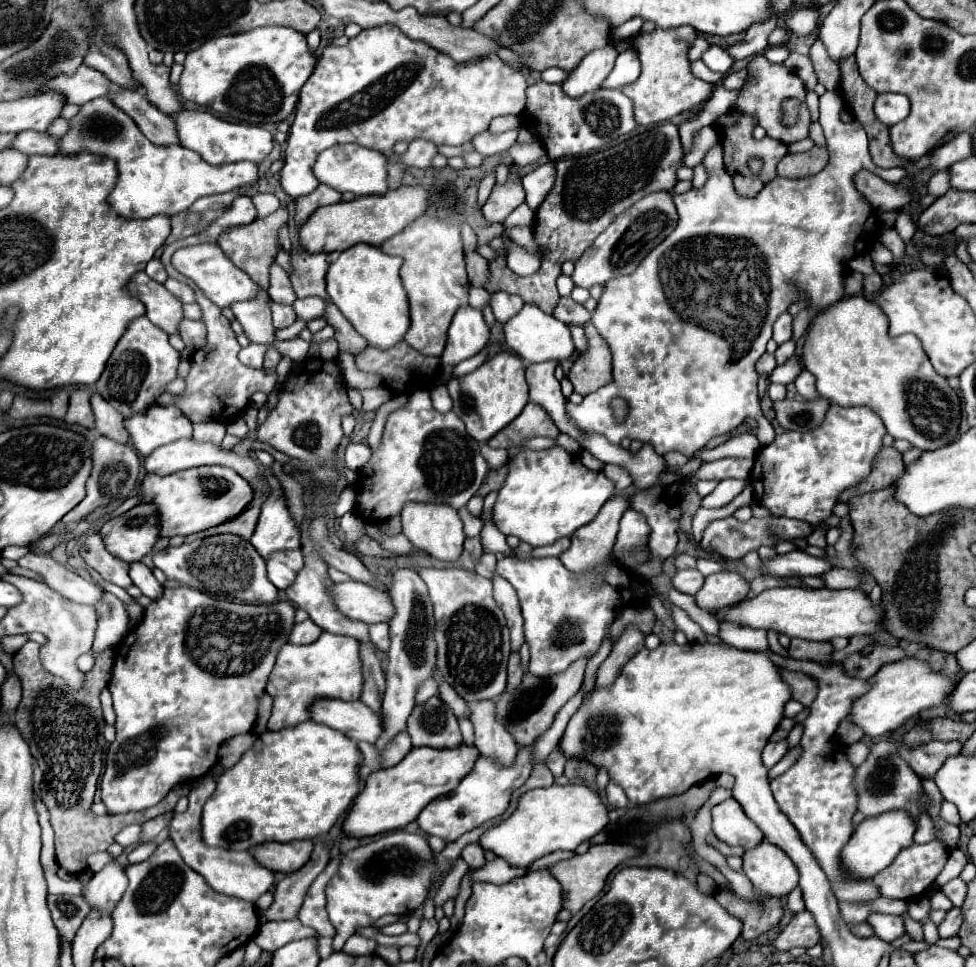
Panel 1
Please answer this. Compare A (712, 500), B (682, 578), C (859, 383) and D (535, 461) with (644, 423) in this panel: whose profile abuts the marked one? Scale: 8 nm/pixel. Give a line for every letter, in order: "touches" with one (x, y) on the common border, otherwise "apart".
A: apart
B: apart
C: touches (830, 305)
D: apart

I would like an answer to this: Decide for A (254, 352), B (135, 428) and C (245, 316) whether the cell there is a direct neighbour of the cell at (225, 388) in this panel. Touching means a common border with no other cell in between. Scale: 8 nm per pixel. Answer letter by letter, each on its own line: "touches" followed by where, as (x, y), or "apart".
A: touches (245, 364)
B: touches (184, 414)
C: touches (267, 370)

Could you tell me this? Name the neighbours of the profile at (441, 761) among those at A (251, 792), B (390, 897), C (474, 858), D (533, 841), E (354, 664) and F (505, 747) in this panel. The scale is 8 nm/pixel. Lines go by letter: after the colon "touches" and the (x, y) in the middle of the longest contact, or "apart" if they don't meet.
A: touches (353, 800)
B: touches (395, 829)
C: apart
D: apart
E: apart
F: touches (477, 749)

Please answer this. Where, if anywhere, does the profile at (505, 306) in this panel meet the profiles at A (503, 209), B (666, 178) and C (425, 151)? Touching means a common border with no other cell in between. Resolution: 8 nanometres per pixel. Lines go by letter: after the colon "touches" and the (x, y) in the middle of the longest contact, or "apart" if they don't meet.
A: apart
B: touches (511, 293)
C: apart

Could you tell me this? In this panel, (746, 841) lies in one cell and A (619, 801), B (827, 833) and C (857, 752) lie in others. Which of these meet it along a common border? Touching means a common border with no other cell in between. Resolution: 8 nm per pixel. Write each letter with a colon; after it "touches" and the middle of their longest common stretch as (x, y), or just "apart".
A: apart
B: apart
C: apart

